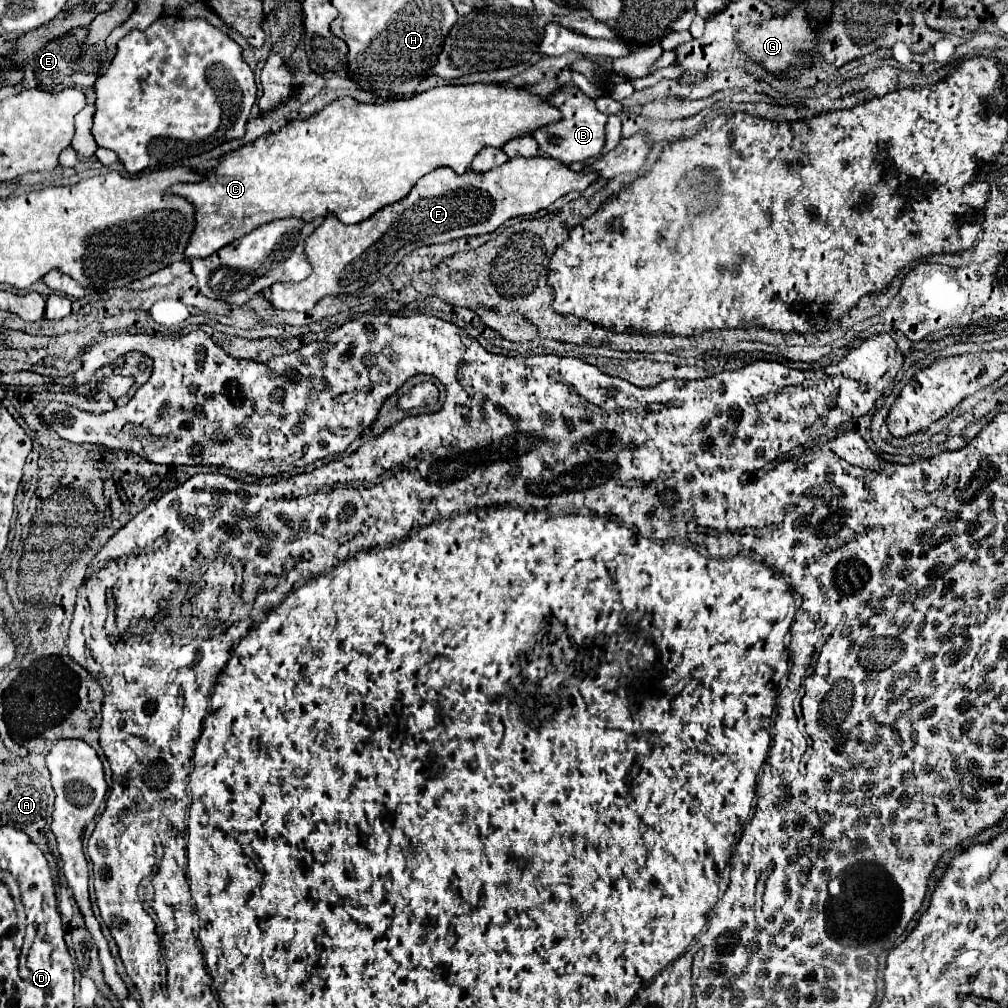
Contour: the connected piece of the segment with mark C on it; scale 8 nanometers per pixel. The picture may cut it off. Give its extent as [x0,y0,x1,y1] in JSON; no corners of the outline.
[170,83,562,259]

